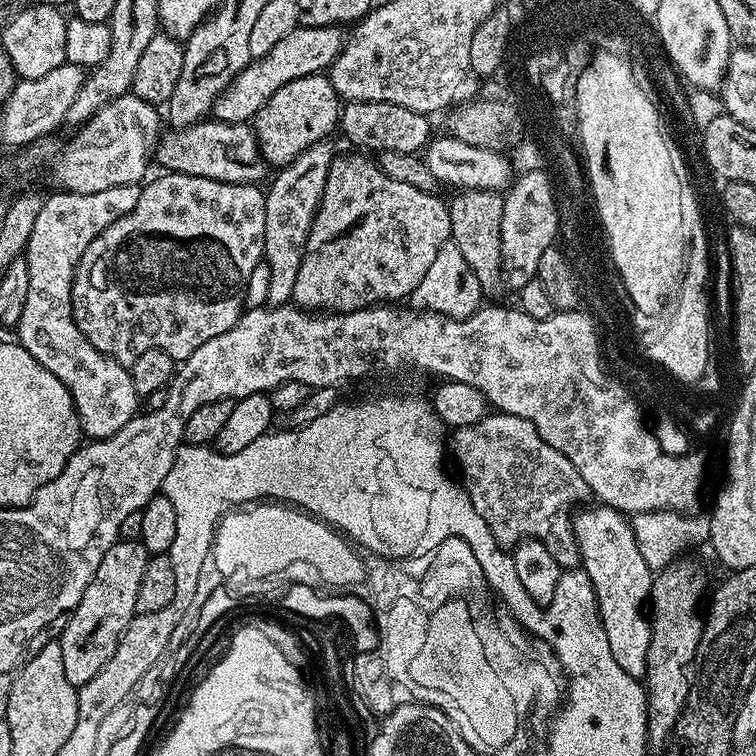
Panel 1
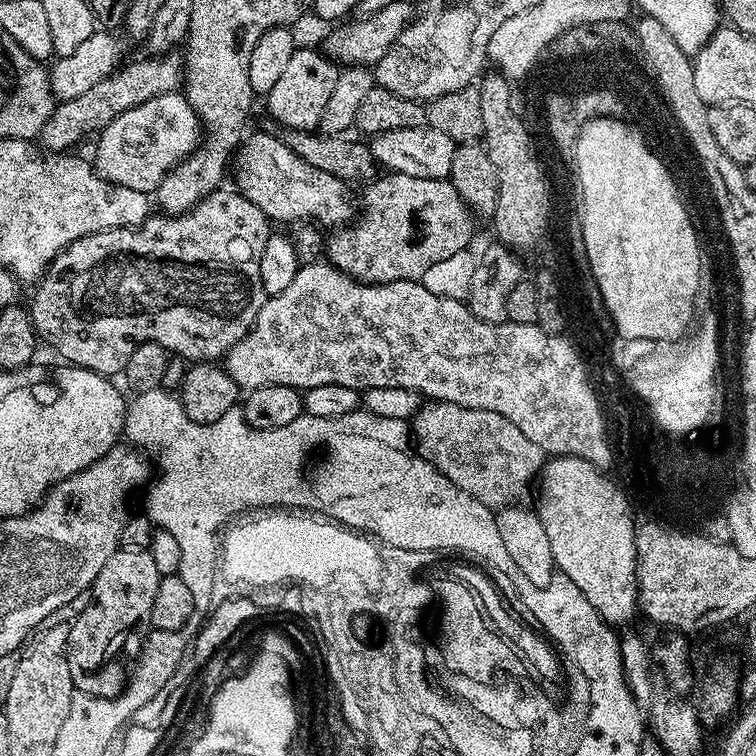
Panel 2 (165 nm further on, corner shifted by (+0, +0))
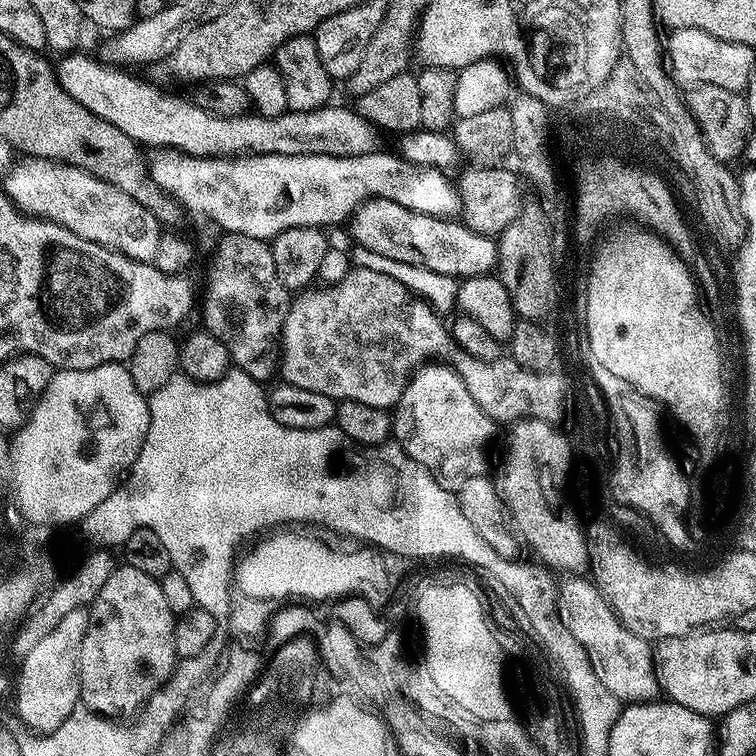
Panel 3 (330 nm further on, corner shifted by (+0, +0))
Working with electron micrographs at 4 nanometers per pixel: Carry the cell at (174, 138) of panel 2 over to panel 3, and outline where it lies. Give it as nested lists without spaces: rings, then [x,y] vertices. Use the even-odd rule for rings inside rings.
[[[174,148],[156,150],[147,161],[148,173],[153,183],[165,196],[176,200],[184,208],[213,220],[225,233],[237,232],[250,238],[271,241],[278,234],[291,228],[319,228],[324,224],[338,224],[347,221],[357,205],[369,198],[386,198],[398,202],[415,212],[431,216],[453,217],[460,209],[460,199],[455,185],[447,180],[439,168],[423,168],[405,160],[400,154],[391,156],[377,150],[361,156],[287,156],[286,154],[262,153],[189,156]]]

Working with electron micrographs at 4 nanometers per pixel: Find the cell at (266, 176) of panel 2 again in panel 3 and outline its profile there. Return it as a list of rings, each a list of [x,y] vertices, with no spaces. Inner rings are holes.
[[[369,198],[357,205],[351,224],[353,245],[374,250],[382,258],[394,258],[394,262],[410,262],[457,278],[487,276],[498,264],[493,237],[470,230],[459,219],[415,212],[386,198]]]

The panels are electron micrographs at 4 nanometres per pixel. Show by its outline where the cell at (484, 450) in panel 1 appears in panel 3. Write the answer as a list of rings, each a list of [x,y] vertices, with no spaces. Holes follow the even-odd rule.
[[[430,362],[418,368],[391,417],[395,443],[442,487],[458,490],[467,479],[489,471],[488,443],[496,436],[497,421],[491,420],[470,398],[466,382],[447,363]]]

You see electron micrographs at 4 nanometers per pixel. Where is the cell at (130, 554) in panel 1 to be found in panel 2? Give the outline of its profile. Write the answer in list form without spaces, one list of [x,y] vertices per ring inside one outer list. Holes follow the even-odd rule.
[[[121,547],[102,566],[98,578],[92,583],[90,599],[86,610],[78,614],[68,630],[68,665],[70,666],[70,678],[75,691],[85,692],[91,696],[117,696],[126,687],[126,668],[124,672],[124,655],[127,652],[135,653],[138,648],[138,636],[136,631],[143,624],[147,625],[152,619],[154,610],[154,594],[158,594],[158,582],[160,581],[158,566],[154,566],[154,558],[147,550],[142,548]]]

